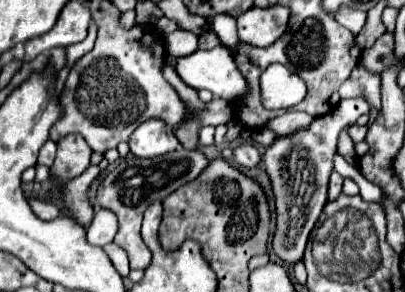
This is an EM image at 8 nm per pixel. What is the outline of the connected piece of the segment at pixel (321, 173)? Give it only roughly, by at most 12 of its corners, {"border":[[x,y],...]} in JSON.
{"border":[[341,100],[277,136],[263,162],[277,208],[273,252],[303,258],[327,202],[339,132],[371,106]]}

